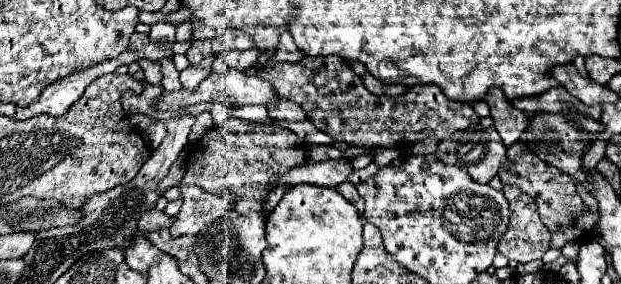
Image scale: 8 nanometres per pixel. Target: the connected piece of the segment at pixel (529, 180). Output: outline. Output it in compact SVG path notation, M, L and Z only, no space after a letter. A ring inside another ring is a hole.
M517 141L507 149L507 161L503 163L503 167L499 167L497 175L503 181L503 185L517 185L535 199L541 221L551 231L551 247L563 249L565 243L581 241L583 235L595 227L599 215L585 211L585 205L583 205L579 193L575 191L575 181L571 177L559 173L555 167L543 163L535 153L527 151L523 141Z

